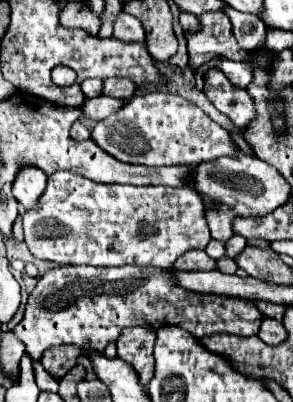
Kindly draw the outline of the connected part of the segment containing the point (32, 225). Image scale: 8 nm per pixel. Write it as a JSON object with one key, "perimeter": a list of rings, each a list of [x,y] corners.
{"perimeter":[[[55,171],[49,175],[47,187],[39,203],[23,215],[25,245],[37,259],[55,261],[59,265],[93,265],[93,267],[161,267],[173,269],[173,263],[191,249],[205,249],[211,241],[205,207],[201,197],[189,189],[175,187],[135,187],[135,185],[101,185],[71,171]]]}

